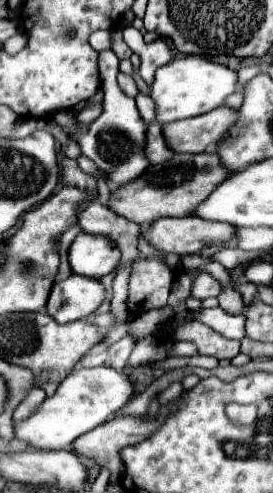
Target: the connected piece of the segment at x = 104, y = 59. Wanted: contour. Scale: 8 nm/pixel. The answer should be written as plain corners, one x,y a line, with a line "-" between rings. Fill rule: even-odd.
111,49
99,53
99,73
101,73
101,85
105,91
103,113
97,121
91,123
91,127
87,131
77,133
77,143
81,147
81,153
87,155
109,177
109,181
123,185
123,183
139,177
143,173
143,169
149,167
149,161
143,155
147,125
139,117
135,99
123,95
123,91
117,85
119,59

